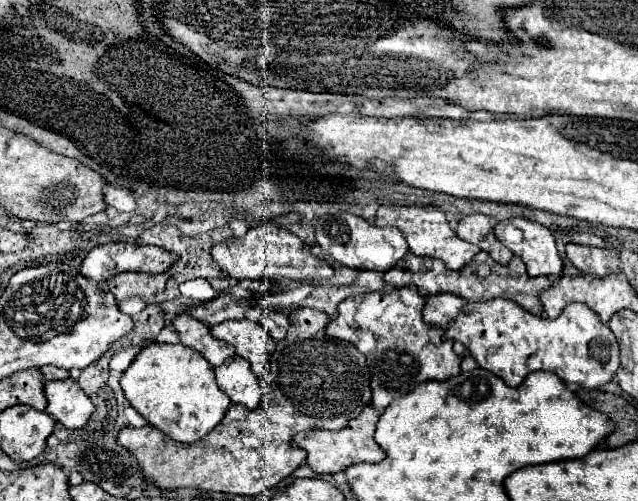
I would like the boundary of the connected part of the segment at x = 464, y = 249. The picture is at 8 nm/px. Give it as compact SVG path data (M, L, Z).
M382 205L376 213L376 225L378 227L398 227L404 235L404 239L408 241L408 247L414 255L426 255L426 257L436 257L440 261L444 261L444 265L448 269L462 269L464 265L468 265L474 255L480 251L476 245L462 241L452 227L446 221L446 215L436 209L436 207L402 207L402 205Z

